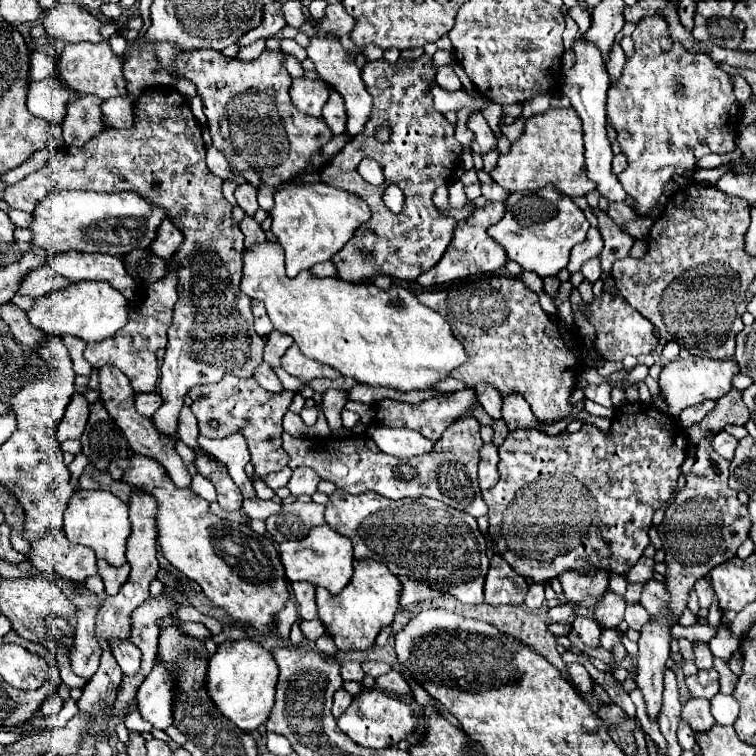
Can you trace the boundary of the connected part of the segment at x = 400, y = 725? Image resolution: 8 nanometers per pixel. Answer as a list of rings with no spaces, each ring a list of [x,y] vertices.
[[[371,688],[371,690],[363,690],[359,696],[353,698],[351,706],[337,720],[337,726],[359,746],[389,748],[389,746],[399,744],[401,740],[407,740],[415,732],[417,716],[411,710],[411,706],[405,704],[403,700],[383,692],[379,688]]]

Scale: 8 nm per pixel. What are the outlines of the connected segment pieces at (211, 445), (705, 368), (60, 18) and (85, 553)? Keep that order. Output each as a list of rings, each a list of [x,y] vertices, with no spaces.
[[[233,432],[231,436],[221,438],[221,440],[211,440],[211,438],[199,436],[197,442],[203,450],[213,454],[217,460],[221,460],[229,468],[229,476],[239,486],[243,498],[253,500],[256,494],[255,488],[253,488],[251,480],[245,476],[245,464],[249,462],[249,450],[247,450],[247,442],[245,442],[243,434]]]
[[[677,358],[669,364],[663,366],[661,374],[659,374],[659,388],[661,388],[661,396],[669,406],[669,412],[677,418],[679,412],[687,406],[699,404],[703,400],[715,400],[721,398],[723,394],[727,394],[731,390],[731,380],[733,376],[739,372],[737,362],[715,362],[715,360],[707,360],[707,358]]]
[[[57,4],[45,16],[45,26],[51,36],[63,42],[103,42],[99,36],[101,22],[77,4]]]
[[[47,530],[43,538],[33,540],[25,560],[43,574],[51,574],[55,570],[63,578],[77,582],[97,574],[95,552],[87,546],[69,542],[63,530]]]

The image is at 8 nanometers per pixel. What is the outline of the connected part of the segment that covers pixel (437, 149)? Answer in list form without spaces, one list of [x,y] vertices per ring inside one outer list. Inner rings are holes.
[[[423,54],[421,58],[415,60],[407,60],[407,58],[399,58],[395,64],[381,60],[375,62],[367,62],[361,68],[361,76],[363,82],[369,90],[369,94],[373,96],[373,108],[371,108],[371,118],[367,120],[365,128],[349,138],[349,142],[343,146],[343,150],[339,154],[335,154],[331,158],[331,162],[327,164],[327,168],[323,166],[321,170],[321,182],[343,188],[347,192],[353,192],[357,196],[361,196],[369,206],[371,206],[371,222],[363,224],[355,238],[351,238],[351,242],[347,242],[331,260],[337,268],[337,276],[349,282],[369,282],[369,278],[373,274],[387,274],[391,278],[397,280],[417,280],[419,274],[427,272],[429,268],[433,268],[443,252],[447,250],[451,238],[453,238],[453,228],[455,228],[455,220],[447,218],[443,214],[437,212],[431,196],[435,192],[435,188],[441,182],[451,182],[453,178],[453,170],[457,168],[459,160],[461,160],[461,144],[455,140],[455,124],[447,122],[447,118],[443,114],[439,114],[433,108],[433,98],[431,98],[431,86],[433,86],[433,70],[437,70],[437,66],[433,64],[433,58]],[[381,126],[387,126],[391,130],[391,138],[389,142],[381,144],[377,142],[377,130]],[[363,158],[375,158],[385,172],[385,182],[381,186],[371,186],[369,182],[365,182],[359,172],[357,172],[357,164]],[[387,186],[399,186],[405,194],[405,206],[399,214],[393,214],[385,204],[383,204],[383,192]]]

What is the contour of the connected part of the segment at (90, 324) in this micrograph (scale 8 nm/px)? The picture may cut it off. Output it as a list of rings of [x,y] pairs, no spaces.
[[[77,282],[63,290],[53,290],[43,298],[37,298],[33,308],[27,312],[31,324],[47,334],[63,336],[73,334],[85,342],[101,342],[111,338],[129,320],[129,300],[115,290],[109,282]]]

